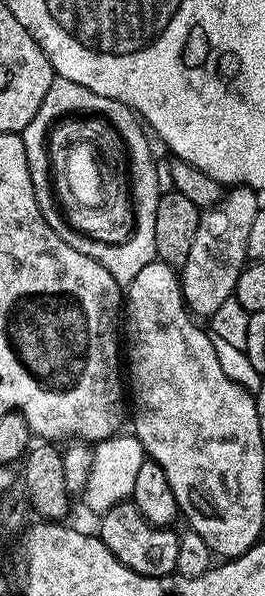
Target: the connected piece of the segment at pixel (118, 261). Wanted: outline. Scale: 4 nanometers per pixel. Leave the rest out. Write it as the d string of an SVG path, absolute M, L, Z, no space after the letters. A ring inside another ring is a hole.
M54 76L51 87L47 87L47 99L43 99L43 107L39 107L39 111L35 111L35 119L31 119L31 123L27 123L27 127L20 134L23 139L23 147L27 151L27 163L31 167L37 167L33 169L31 175L31 183L35 187L35 203L39 203L39 211L43 211L43 219L47 219L47 223L51 223L51 231L55 231L55 235L59 235L59 239L63 239L63 243L75 247L75 251L80 251L82 255L91 255L91 259L103 263L103 267L107 267L107 271L111 271L115 280L121 286L127 287L131 283L131 279L135 279L135 275L139 275L139 271L143 271L143 267L147 267L147 263L151 263L157 257L155 215L163 194L163 187L161 187L163 173L162 170L161 173L157 170L157 157L153 154L154 142L151 140L146 126L139 120L136 112L128 109L123 103L119 103L115 99L107 99L103 95L95 95L95 91L87 91L87 87L79 87L79 83L71 83L71 79ZM70 115L104 117L113 125L120 135L121 141L125 144L125 151L129 155L129 188L133 195L133 231L125 241L116 243L96 241L94 237L89 236L80 228L72 229L65 222L65 217L61 214L60 207L57 206L57 197L53 194L52 183L49 182L50 170L39 169L37 166L50 164L50 146L47 144L47 138L50 136L51 130L47 128L47 123L51 123L51 119L60 122Z

